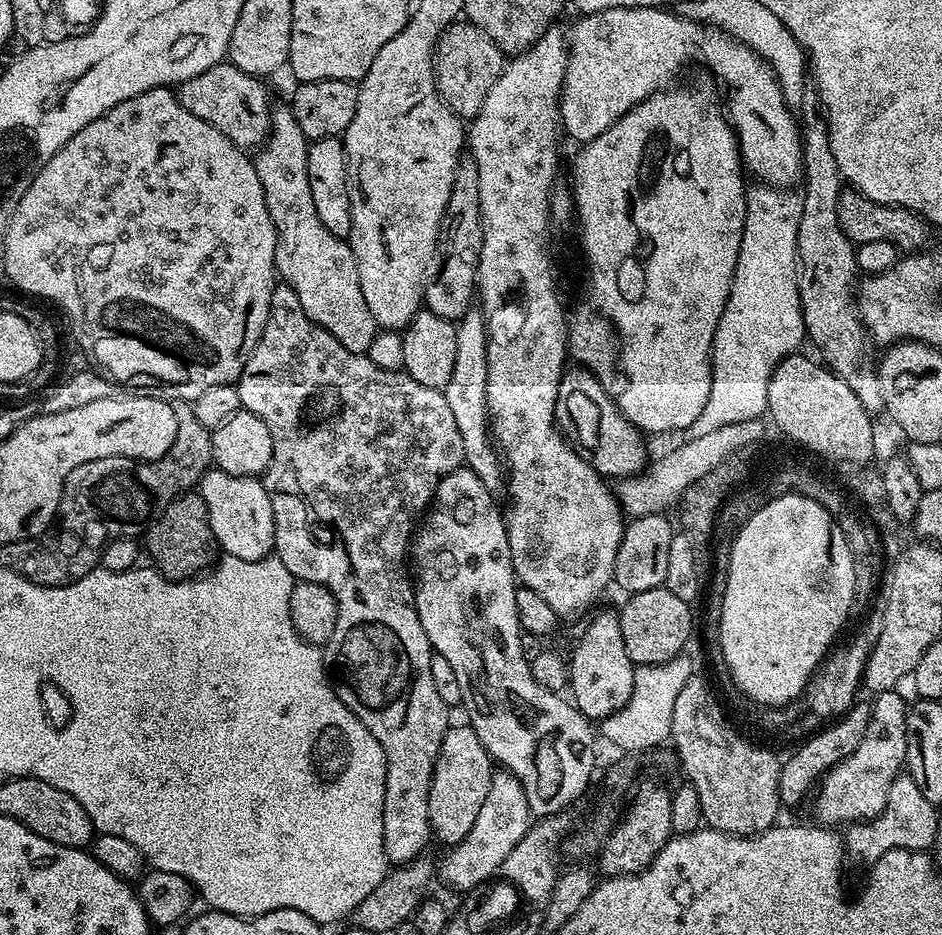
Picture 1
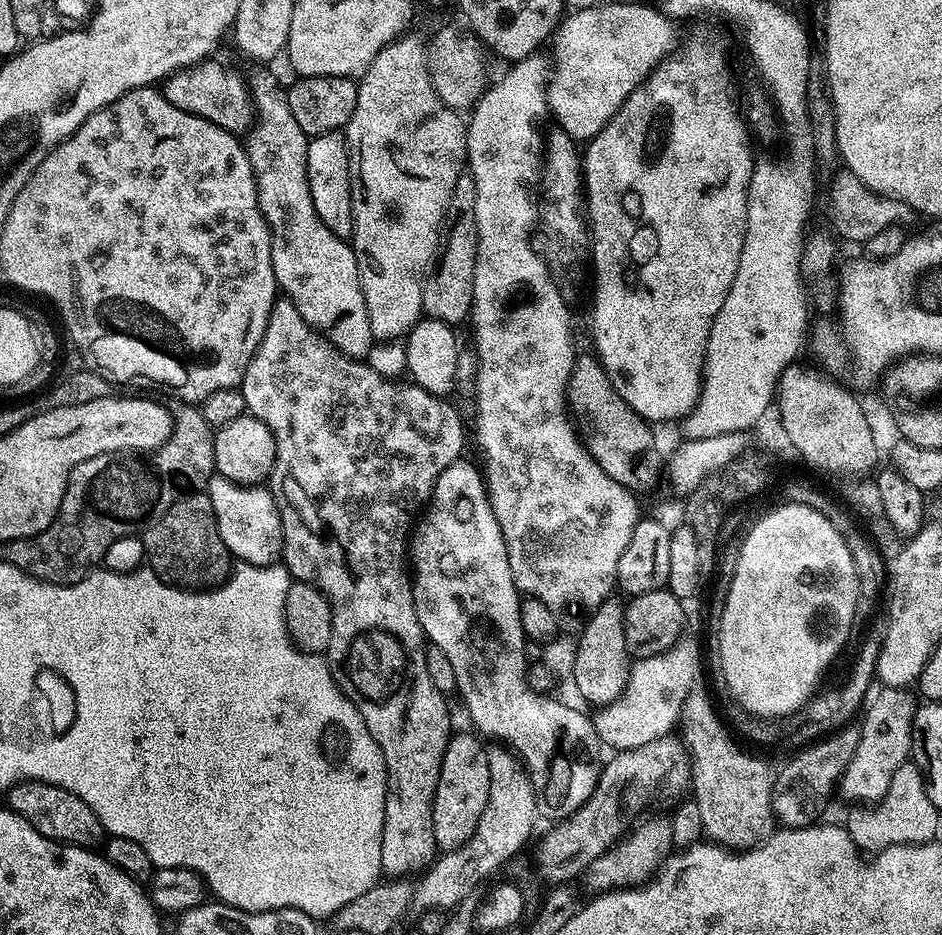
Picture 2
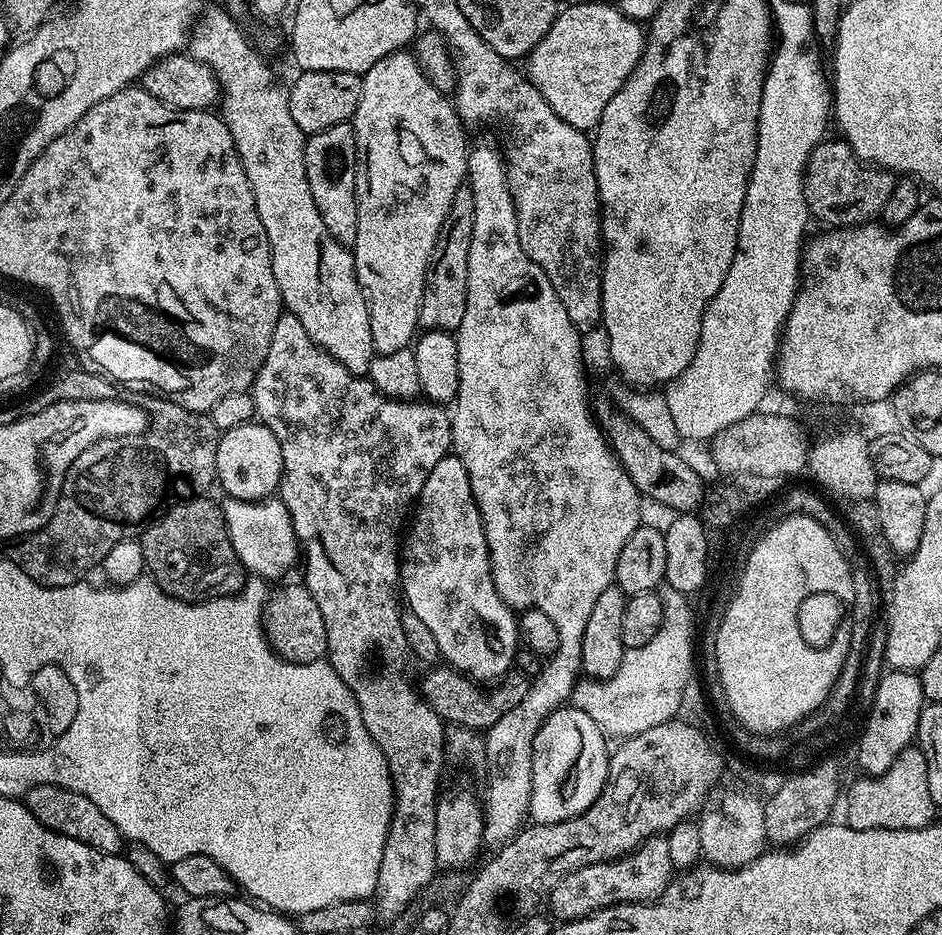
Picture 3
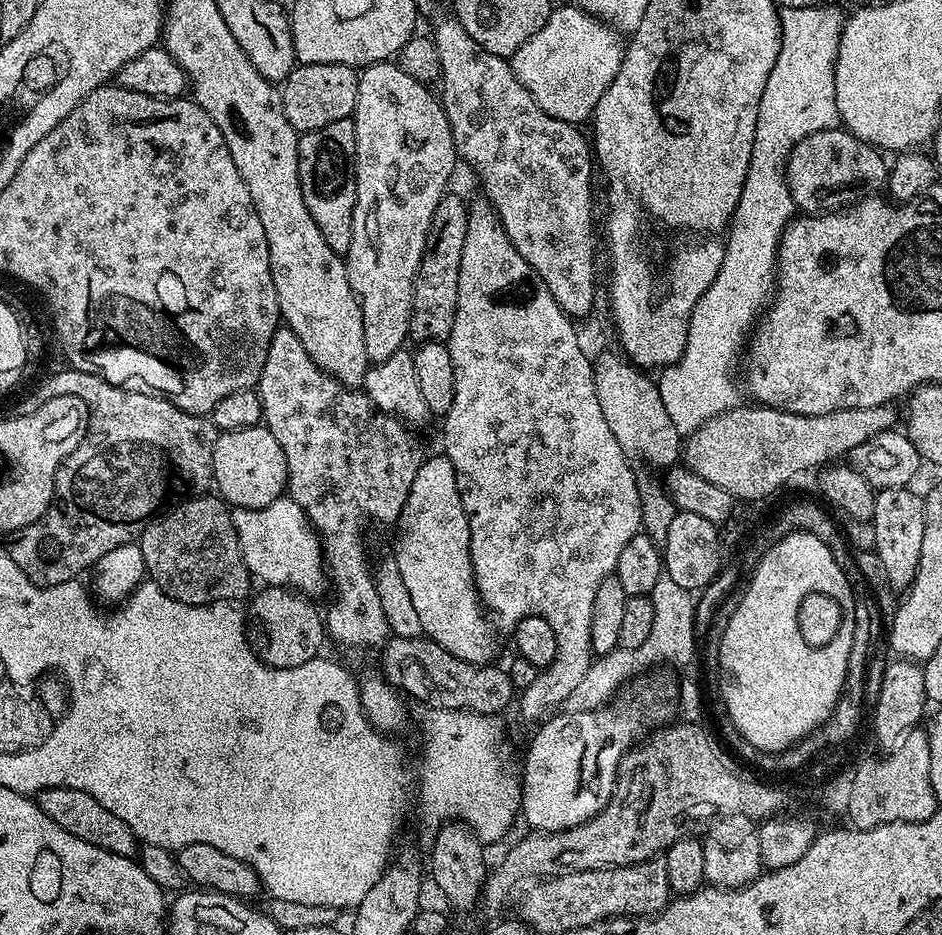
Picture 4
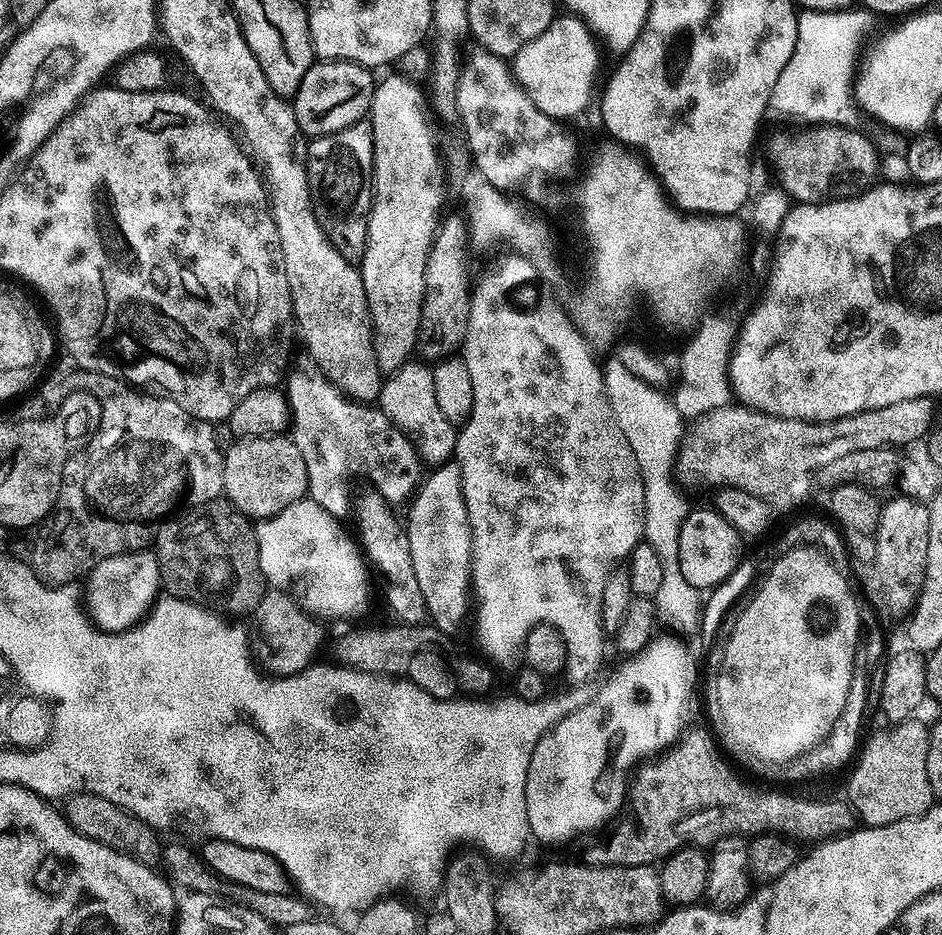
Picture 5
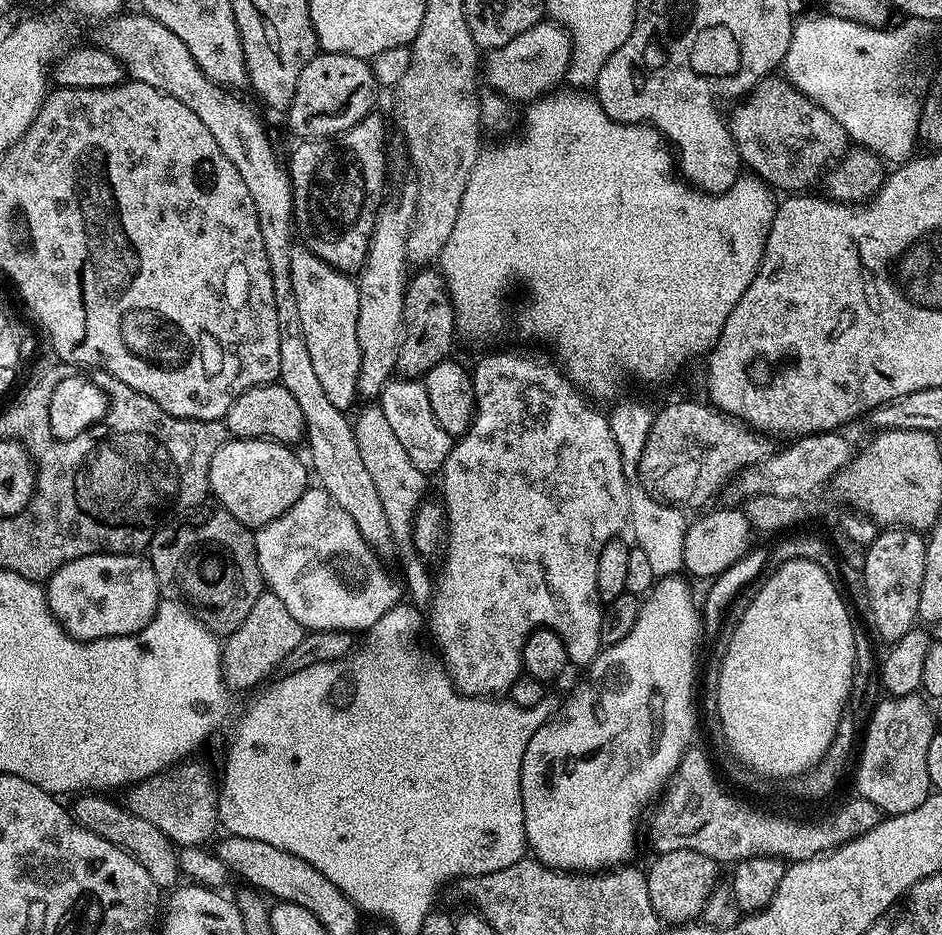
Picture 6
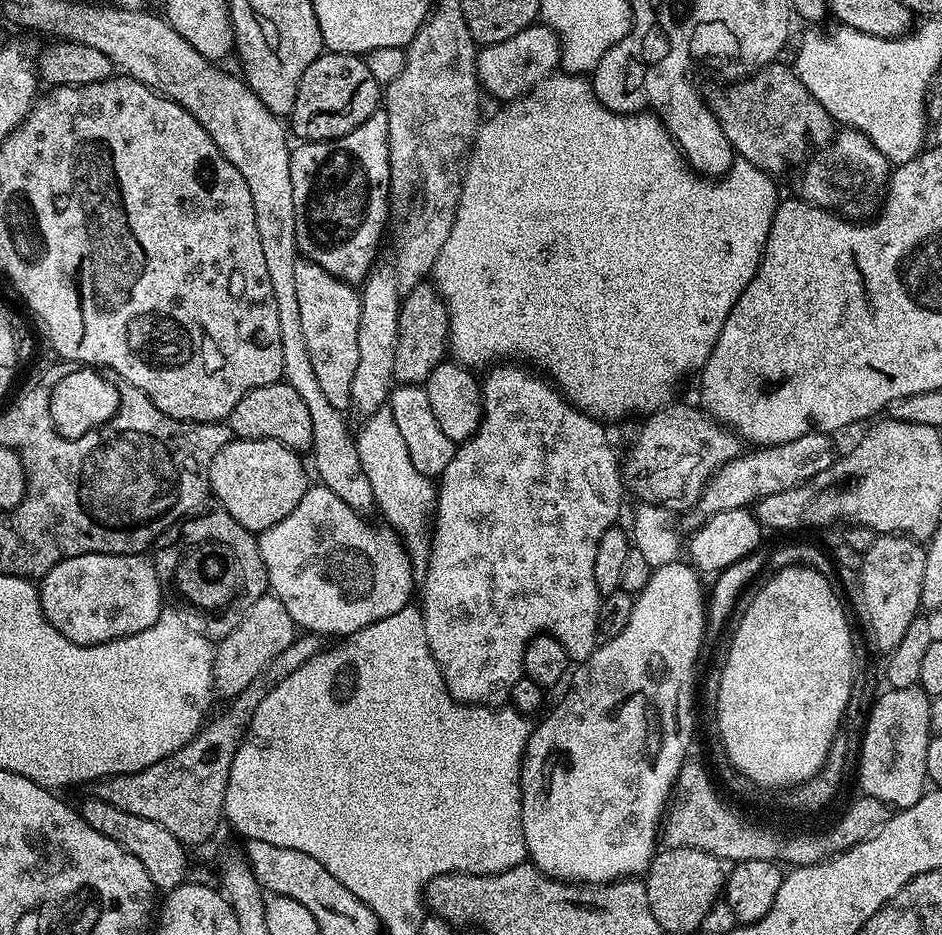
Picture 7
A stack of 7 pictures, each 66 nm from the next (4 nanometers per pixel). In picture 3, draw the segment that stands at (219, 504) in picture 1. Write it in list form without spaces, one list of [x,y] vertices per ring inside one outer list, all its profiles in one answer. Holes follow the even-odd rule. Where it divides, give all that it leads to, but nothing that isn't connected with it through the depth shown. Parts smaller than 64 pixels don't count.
[[[279,498],[266,500],[223,501],[224,521],[230,534],[230,542],[238,554],[241,564],[253,577],[273,582],[284,576],[298,564],[298,545],[292,529],[292,519]]]

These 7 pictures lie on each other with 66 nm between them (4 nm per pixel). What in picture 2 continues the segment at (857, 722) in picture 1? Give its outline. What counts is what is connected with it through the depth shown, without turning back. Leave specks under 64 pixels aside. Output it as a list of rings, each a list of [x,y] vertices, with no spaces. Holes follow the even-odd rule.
[[[845,726],[839,732],[833,732],[819,740],[815,744],[808,745],[807,748],[799,749],[795,753],[793,760],[788,760],[784,764],[784,769],[780,773],[775,773],[772,781],[772,815],[785,828],[807,828],[809,824],[815,824],[821,819],[824,807],[828,804],[828,799],[832,796],[832,791],[837,791],[846,769],[850,766],[850,758],[854,758],[854,750],[858,750],[860,741],[860,729],[856,726]]]

